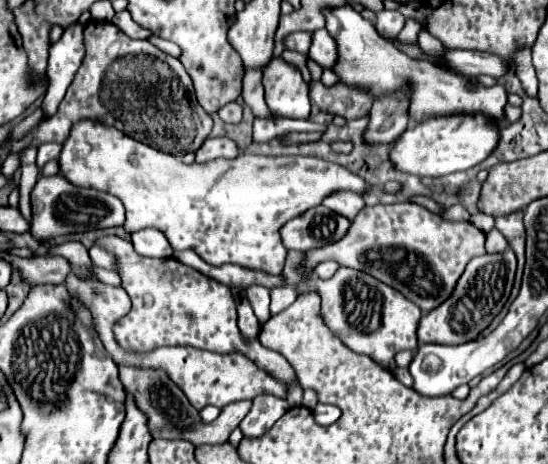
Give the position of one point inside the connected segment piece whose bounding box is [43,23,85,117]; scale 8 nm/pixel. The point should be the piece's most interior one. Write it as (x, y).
(65, 56)

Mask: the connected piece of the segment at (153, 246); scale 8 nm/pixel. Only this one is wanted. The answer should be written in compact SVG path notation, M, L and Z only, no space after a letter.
M157 229L135 231L131 235L131 241L133 241L135 251L143 257L171 257L173 255L167 237Z

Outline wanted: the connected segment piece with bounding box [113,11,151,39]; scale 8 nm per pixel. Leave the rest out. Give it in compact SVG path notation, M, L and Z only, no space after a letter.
M127 11L115 13L113 23L115 23L123 33L127 33L127 35L129 35L129 37L133 37L133 39L147 39L147 37L151 35L147 29L139 27L135 21L131 21L131 15L129 15Z

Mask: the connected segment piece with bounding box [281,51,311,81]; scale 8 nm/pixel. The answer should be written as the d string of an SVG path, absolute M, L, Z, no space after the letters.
M285 51L285 53L281 53L281 59L289 61L291 65L295 65L295 67L301 71L301 75L303 75L303 79L305 79L305 81L311 81L309 71L307 71L307 65L305 65L307 55L301 55L301 53L297 53L297 51Z

